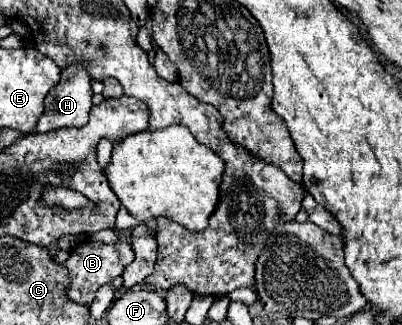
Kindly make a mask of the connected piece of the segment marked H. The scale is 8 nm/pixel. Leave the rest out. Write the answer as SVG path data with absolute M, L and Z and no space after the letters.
M67 66L59 84L45 98L45 112L37 122L37 132L85 126L91 110L91 78L83 66Z

